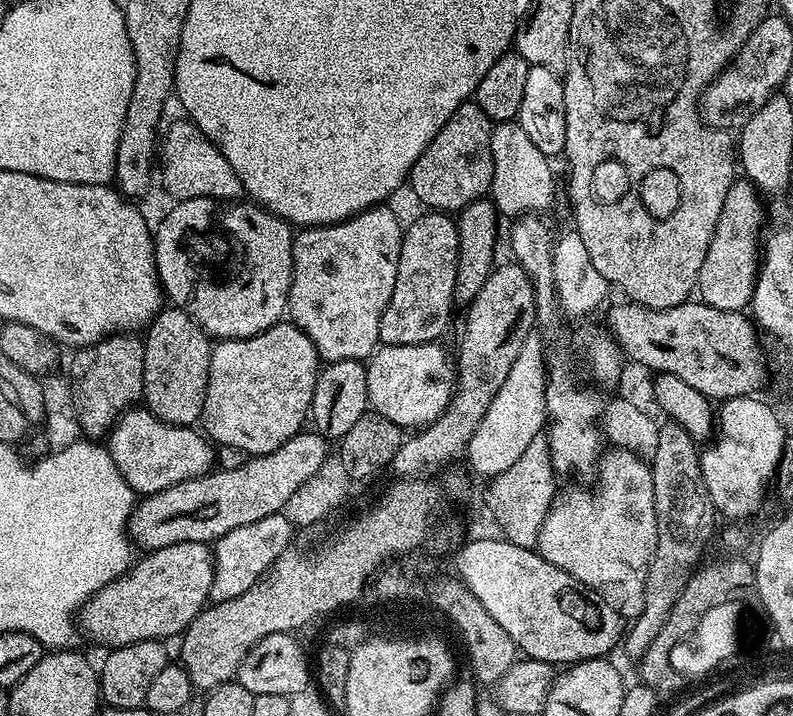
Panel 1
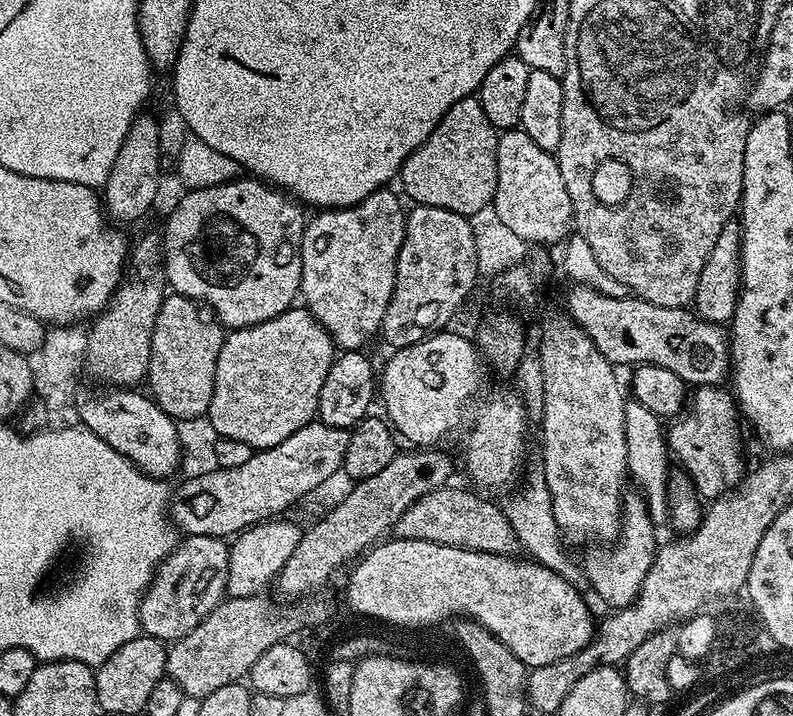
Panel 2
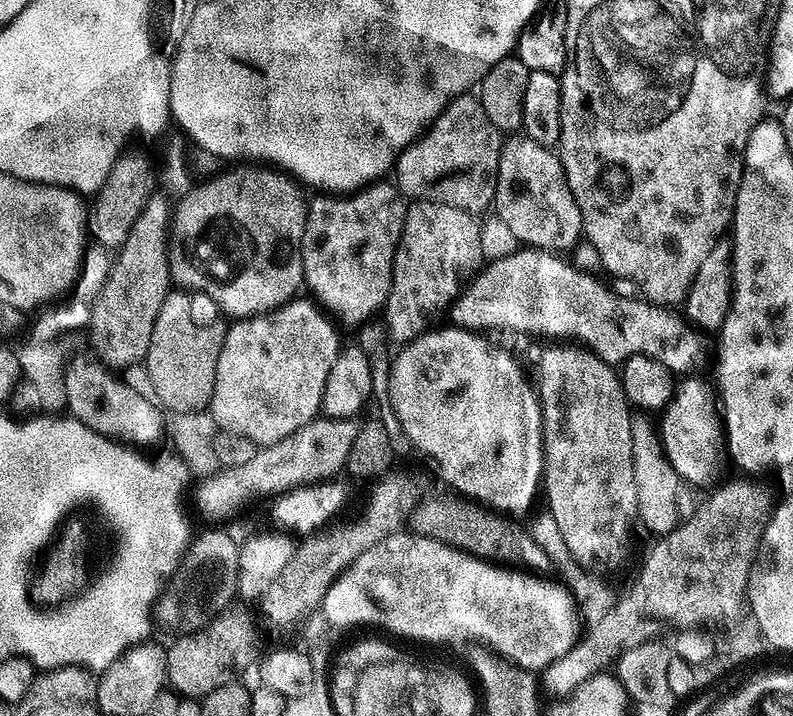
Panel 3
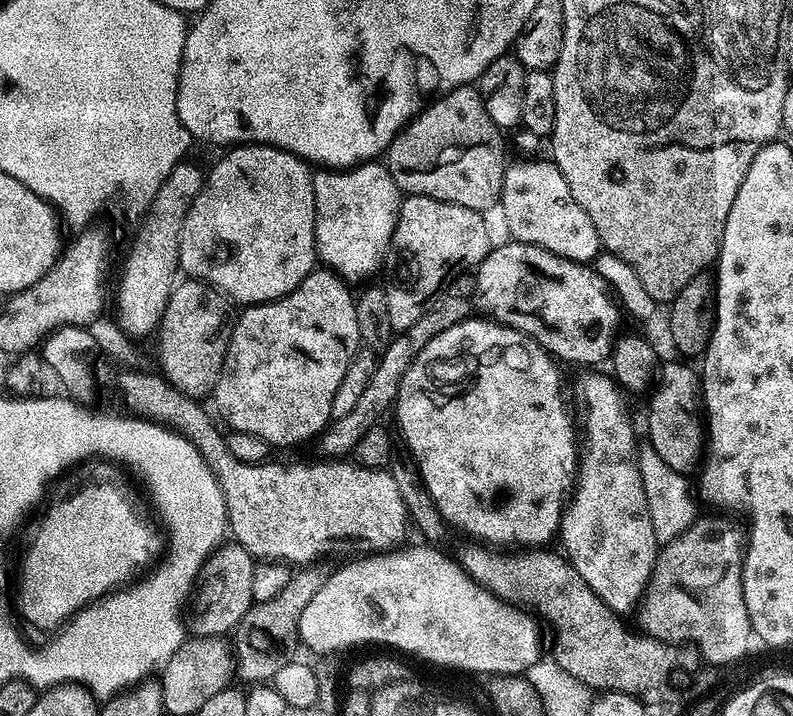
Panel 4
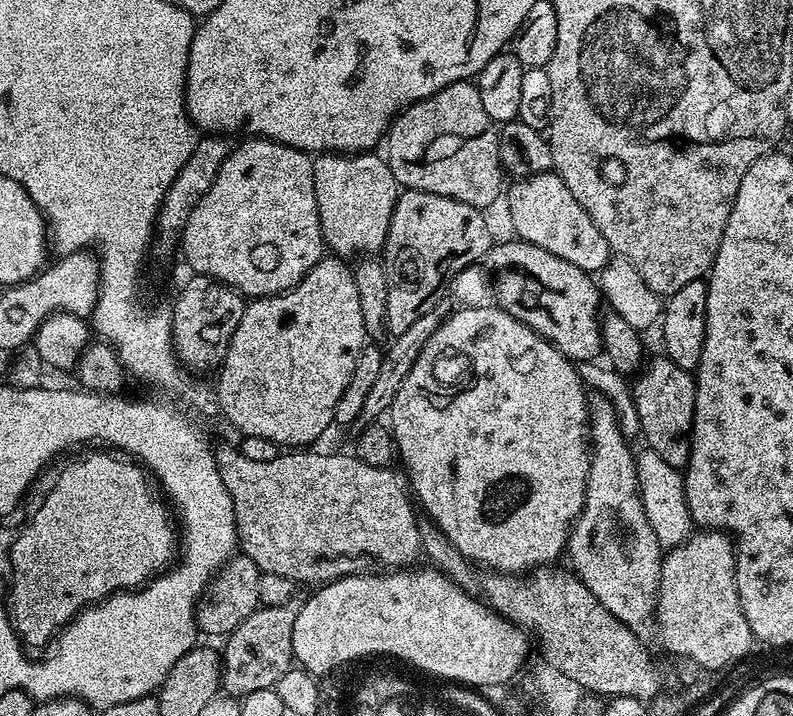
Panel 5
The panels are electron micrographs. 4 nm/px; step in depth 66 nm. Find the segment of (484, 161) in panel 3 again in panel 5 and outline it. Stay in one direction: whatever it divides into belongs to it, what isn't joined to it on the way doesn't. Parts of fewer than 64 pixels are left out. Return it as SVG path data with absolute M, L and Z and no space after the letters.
M459 80L438 90L438 94L405 108L392 121L392 126L386 133L387 144L386 159L401 189L413 188L426 194L442 194L442 198L454 198L481 210L488 210L499 196L501 199L505 187L504 172L500 169L502 136L496 121L482 107L482 94L478 94L475 83Z

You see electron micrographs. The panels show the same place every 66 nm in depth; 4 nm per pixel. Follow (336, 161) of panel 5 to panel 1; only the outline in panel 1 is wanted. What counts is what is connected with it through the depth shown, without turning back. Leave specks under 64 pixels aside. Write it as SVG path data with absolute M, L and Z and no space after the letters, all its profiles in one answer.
M377 206L368 208L360 212L357 216L351 216L349 220L343 220L337 224L319 224L317 228L301 227L292 238L292 281L288 291L288 310L287 319L301 328L314 342L316 353L320 356L321 361L333 364L339 360L359 360L367 361L372 353L376 351L380 344L380 323L382 314L386 310L386 302L390 302L390 294L394 294L394 278L398 278L398 258L402 250L402 238L404 237L404 228L400 220L394 213L388 209L388 206Z

